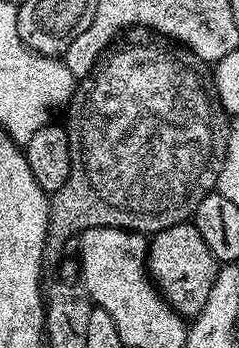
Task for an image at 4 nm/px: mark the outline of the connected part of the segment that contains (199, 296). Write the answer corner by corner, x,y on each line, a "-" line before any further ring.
195,221
174,224
174,228
162,228
162,232
151,235
148,243
148,277
160,292
160,297
185,320
191,320
202,312
210,288
214,288
218,263
206,248
202,232
198,232

